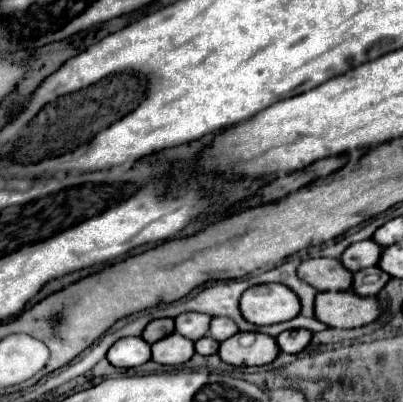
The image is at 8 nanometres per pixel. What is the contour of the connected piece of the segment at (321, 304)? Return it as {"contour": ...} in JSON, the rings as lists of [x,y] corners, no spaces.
{"contour":[[[319,292],[315,296],[315,318],[329,328],[357,328],[379,318],[377,298],[347,292]]]}

